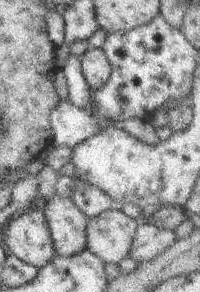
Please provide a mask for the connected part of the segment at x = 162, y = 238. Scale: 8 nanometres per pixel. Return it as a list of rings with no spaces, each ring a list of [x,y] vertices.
[[[146,221],[140,222],[140,225],[136,228],[128,256],[139,264],[150,262],[160,256],[164,250],[170,248],[176,241],[174,232],[162,230],[162,228]]]

